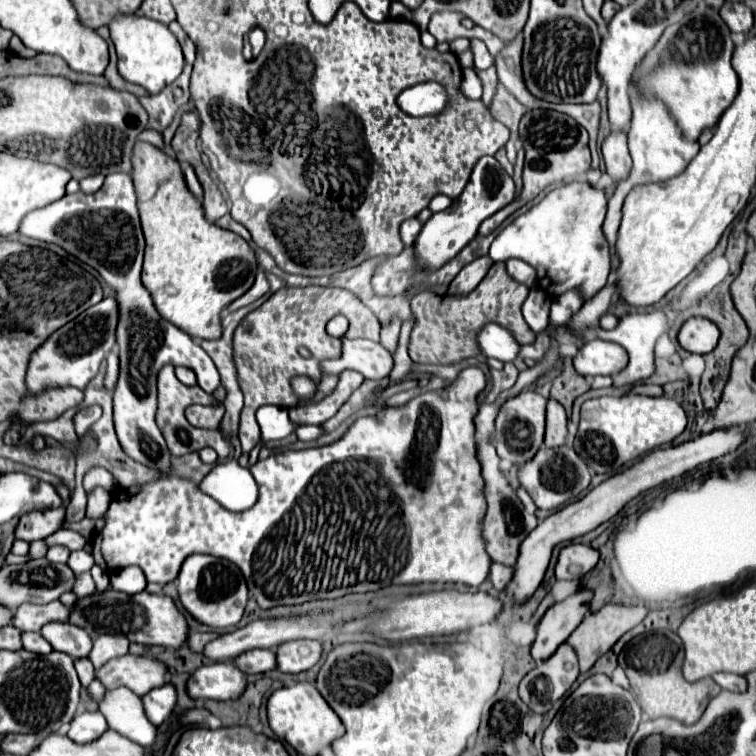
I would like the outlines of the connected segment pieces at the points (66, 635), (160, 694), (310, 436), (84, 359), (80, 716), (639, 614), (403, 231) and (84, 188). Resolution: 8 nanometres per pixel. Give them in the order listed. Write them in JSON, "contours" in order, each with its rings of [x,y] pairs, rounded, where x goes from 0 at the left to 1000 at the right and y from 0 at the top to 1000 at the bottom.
{"contours":[[[[66,823],[56,831],[56,841],[69,852],[71,860],[87,862],[95,870],[114,870],[122,860],[124,847],[114,833],[90,823]]],[[[217,905],[217,907],[209,907],[204,913],[198,913],[190,923],[190,939],[193,939],[193,947],[201,958],[212,960],[217,958],[233,939],[233,929],[235,929],[235,921],[233,921],[233,910],[228,905]]],[[[397,563],[394,569],[392,569],[392,577],[397,579],[397,582],[421,582],[423,577],[429,577],[431,574],[431,569],[426,566],[426,563]]],[[[138,394],[127,405],[111,410],[103,421],[77,434],[42,471],[40,487],[34,495],[34,508],[40,519],[56,519],[63,511],[98,511],[114,516],[116,505],[130,495],[140,466],[153,455],[153,431],[156,431],[156,399],[153,394]]],[[[111,939],[111,942],[103,942],[93,955],[90,976],[98,979],[101,984],[119,984],[130,979],[130,974],[135,974],[135,968],[140,966],[143,966],[140,950],[132,942]]],[[[802,799],[796,802],[788,812],[775,812],[775,817],[770,820],[770,825],[754,839],[754,844],[749,847],[749,852],[754,852],[765,868],[765,878],[767,878],[767,889],[778,889],[786,876],[799,868],[810,854],[812,849],[817,849],[817,844],[823,839],[828,839],[831,833],[836,833],[839,828],[844,828],[852,815],[857,812],[857,807],[852,802],[836,802],[836,804],[828,804],[828,802],[820,802],[820,799]]],[[[542,288],[537,291],[532,299],[529,299],[529,312],[532,312],[532,320],[537,325],[545,325],[548,317],[553,315],[553,307],[558,304],[558,294],[553,288]]],[[[135,230],[116,233],[106,239],[106,251],[112,257],[120,257],[131,251],[138,241]]]]}

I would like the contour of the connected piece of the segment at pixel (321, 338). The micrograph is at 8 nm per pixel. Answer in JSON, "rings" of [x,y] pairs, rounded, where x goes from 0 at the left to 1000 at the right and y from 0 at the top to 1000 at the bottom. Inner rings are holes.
{"rings":[[[373,381],[317,426],[310,439],[310,479],[323,519],[323,540],[315,569],[323,598],[331,598],[341,585],[341,575],[345,575],[339,557],[339,542],[344,537],[389,537],[389,516],[384,511],[386,500],[407,497],[417,503],[425,516],[418,519],[418,524],[431,524],[444,512],[447,497],[426,496],[423,487],[429,476],[450,471],[450,450],[431,442],[431,426],[439,423],[444,415],[452,415],[458,421],[466,415],[466,421],[460,423],[463,434],[455,447],[484,447],[500,452],[500,421],[495,421],[492,410],[487,410],[466,386],[455,381]],[[360,405],[365,405],[365,413],[360,413]]]}

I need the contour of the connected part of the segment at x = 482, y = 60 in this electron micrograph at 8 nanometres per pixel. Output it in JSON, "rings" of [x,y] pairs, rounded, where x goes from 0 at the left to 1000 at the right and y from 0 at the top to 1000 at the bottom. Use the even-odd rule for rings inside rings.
{"rings":[[[627,53],[622,58],[622,63],[627,69],[627,87],[630,87],[630,93],[646,93],[648,87],[653,86],[653,77],[648,74],[646,63],[640,61],[640,56]]]}

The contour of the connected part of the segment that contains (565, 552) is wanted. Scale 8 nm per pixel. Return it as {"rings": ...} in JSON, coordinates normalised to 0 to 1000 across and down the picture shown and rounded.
{"rings":[[[751,720],[741,730],[741,738],[735,746],[735,765],[738,767],[765,767],[788,749],[791,738],[794,738],[791,728],[780,722]]]}

